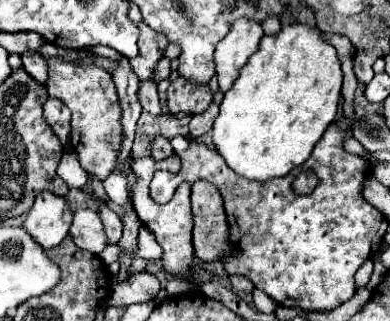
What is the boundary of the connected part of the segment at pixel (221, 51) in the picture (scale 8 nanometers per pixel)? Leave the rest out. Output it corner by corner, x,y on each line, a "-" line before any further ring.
241,17
231,25
229,35
219,41
215,51
215,67
219,77
219,89
223,93
233,85
235,77
239,75
239,69
247,63
247,59
255,51
259,51
261,37
261,23

